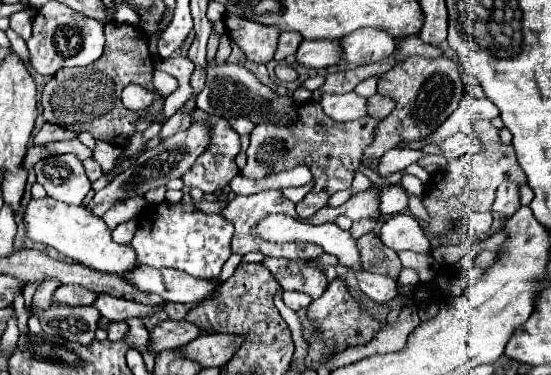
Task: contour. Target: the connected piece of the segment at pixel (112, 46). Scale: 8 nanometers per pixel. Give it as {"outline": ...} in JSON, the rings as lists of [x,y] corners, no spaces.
{"outline":[[[110,22],[104,26],[106,46],[104,54],[86,68],[58,70],[58,74],[44,86],[42,106],[44,118],[50,124],[58,124],[72,132],[90,132],[96,140],[110,142],[112,146],[126,148],[136,134],[136,122],[140,114],[130,112],[120,102],[120,92],[126,84],[140,84],[154,92],[152,72],[154,58],[148,50],[148,34],[140,26]]]}

